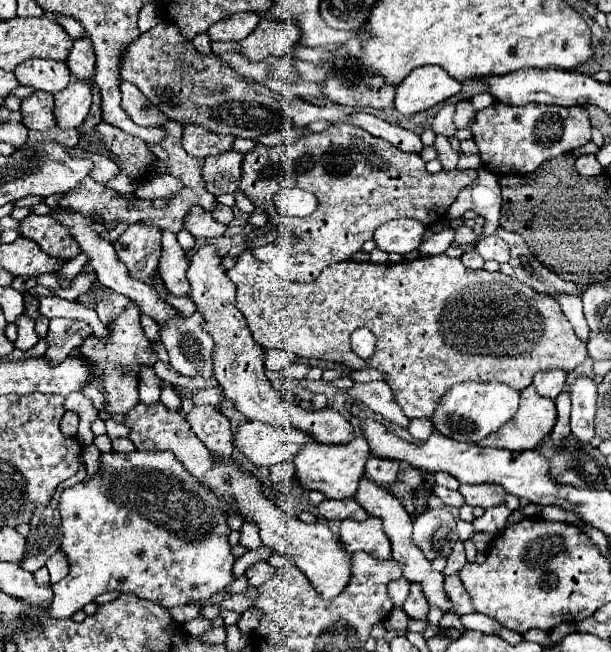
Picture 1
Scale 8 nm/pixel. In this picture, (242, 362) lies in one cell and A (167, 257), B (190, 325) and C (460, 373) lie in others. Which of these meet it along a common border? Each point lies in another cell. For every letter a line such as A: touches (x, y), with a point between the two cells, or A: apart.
A: touches (188, 280)
B: touches (211, 340)
C: touches (240, 310)

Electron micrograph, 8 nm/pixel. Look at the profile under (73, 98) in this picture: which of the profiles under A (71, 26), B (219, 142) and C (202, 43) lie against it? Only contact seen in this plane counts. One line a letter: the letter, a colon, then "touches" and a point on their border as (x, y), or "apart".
A: apart
B: apart
C: apart

